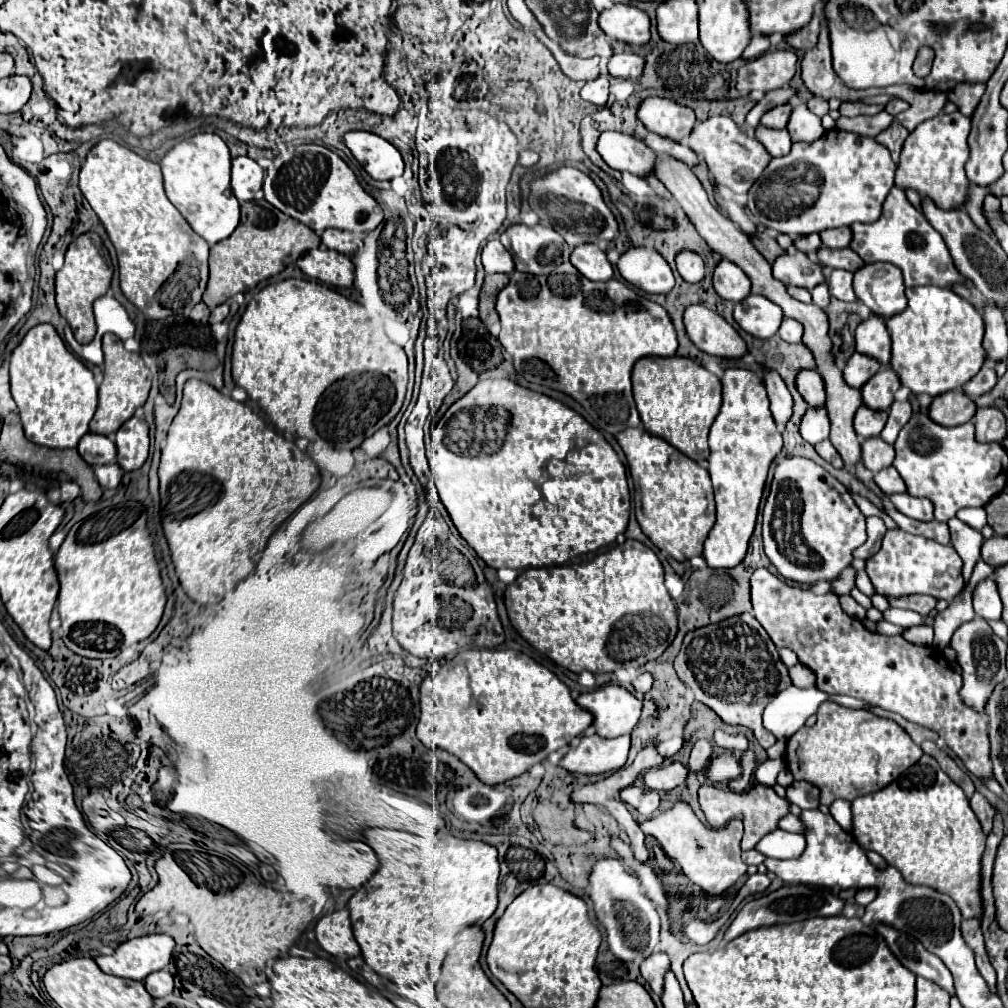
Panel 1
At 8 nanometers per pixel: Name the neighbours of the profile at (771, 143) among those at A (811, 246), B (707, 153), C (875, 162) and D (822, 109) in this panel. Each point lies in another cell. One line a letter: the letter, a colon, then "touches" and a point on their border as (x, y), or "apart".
A: apart
B: touches (764, 146)
C: touches (785, 154)
D: apart

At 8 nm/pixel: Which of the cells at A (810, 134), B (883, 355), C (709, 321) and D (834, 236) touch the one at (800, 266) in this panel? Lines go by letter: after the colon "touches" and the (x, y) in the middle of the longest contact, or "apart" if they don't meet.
A: apart
B: apart
C: apart
D: apart

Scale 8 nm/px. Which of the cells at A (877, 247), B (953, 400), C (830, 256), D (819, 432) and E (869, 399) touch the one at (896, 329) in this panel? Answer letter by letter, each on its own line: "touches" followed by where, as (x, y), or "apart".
A: touches (930, 284)
B: touches (947, 390)
C: apart
D: apart
E: touches (896, 373)

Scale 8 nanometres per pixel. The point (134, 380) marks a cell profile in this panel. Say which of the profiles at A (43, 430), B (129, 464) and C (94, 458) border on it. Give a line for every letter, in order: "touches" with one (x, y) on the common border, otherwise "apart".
A: touches (96, 407)
B: touches (124, 422)
C: touches (97, 433)

